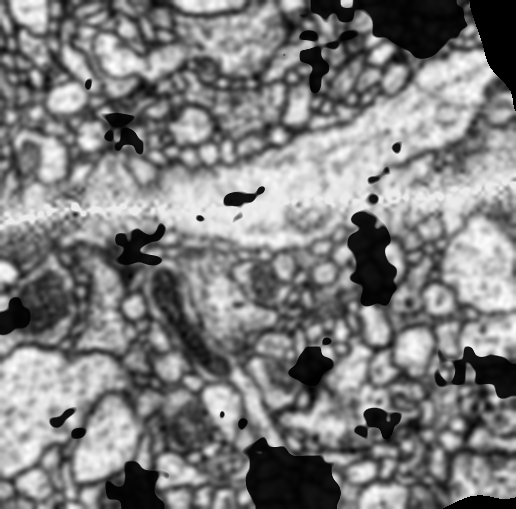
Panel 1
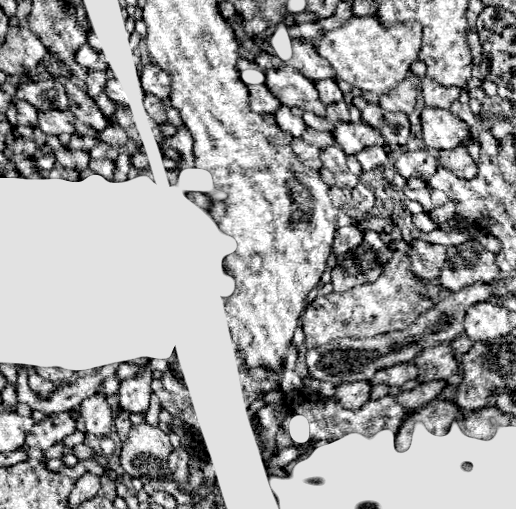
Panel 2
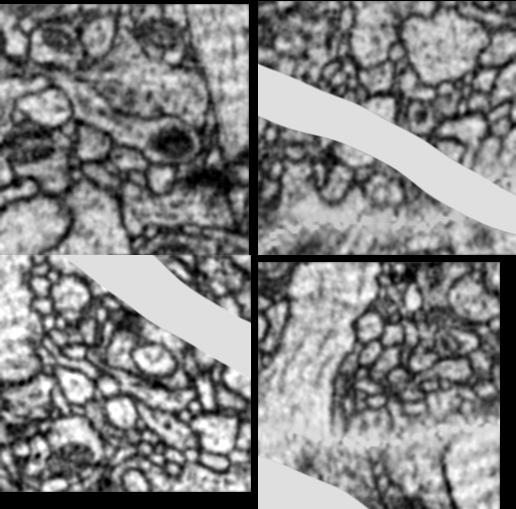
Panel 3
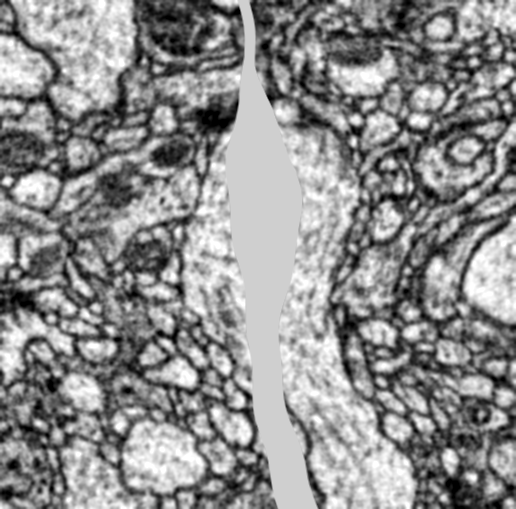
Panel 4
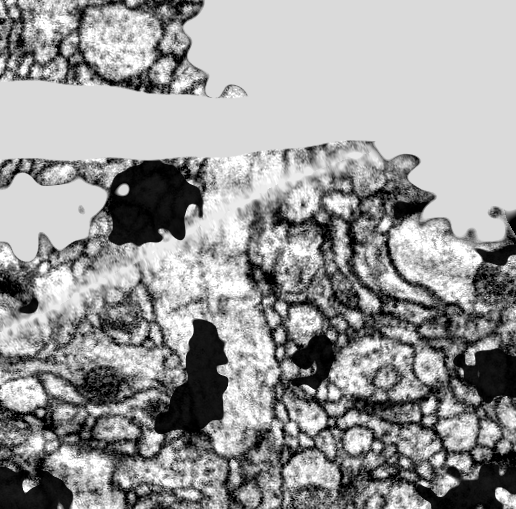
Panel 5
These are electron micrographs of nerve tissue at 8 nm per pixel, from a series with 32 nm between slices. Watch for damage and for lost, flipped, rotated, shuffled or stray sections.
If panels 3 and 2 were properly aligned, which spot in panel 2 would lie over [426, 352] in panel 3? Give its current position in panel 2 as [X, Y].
[80, 107]

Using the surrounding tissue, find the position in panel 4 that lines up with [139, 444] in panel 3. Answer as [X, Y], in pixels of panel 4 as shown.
[447, 64]

